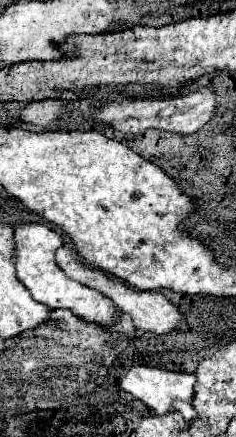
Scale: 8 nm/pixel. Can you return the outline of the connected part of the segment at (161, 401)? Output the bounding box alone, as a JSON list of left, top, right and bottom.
[120,366,194,416]

